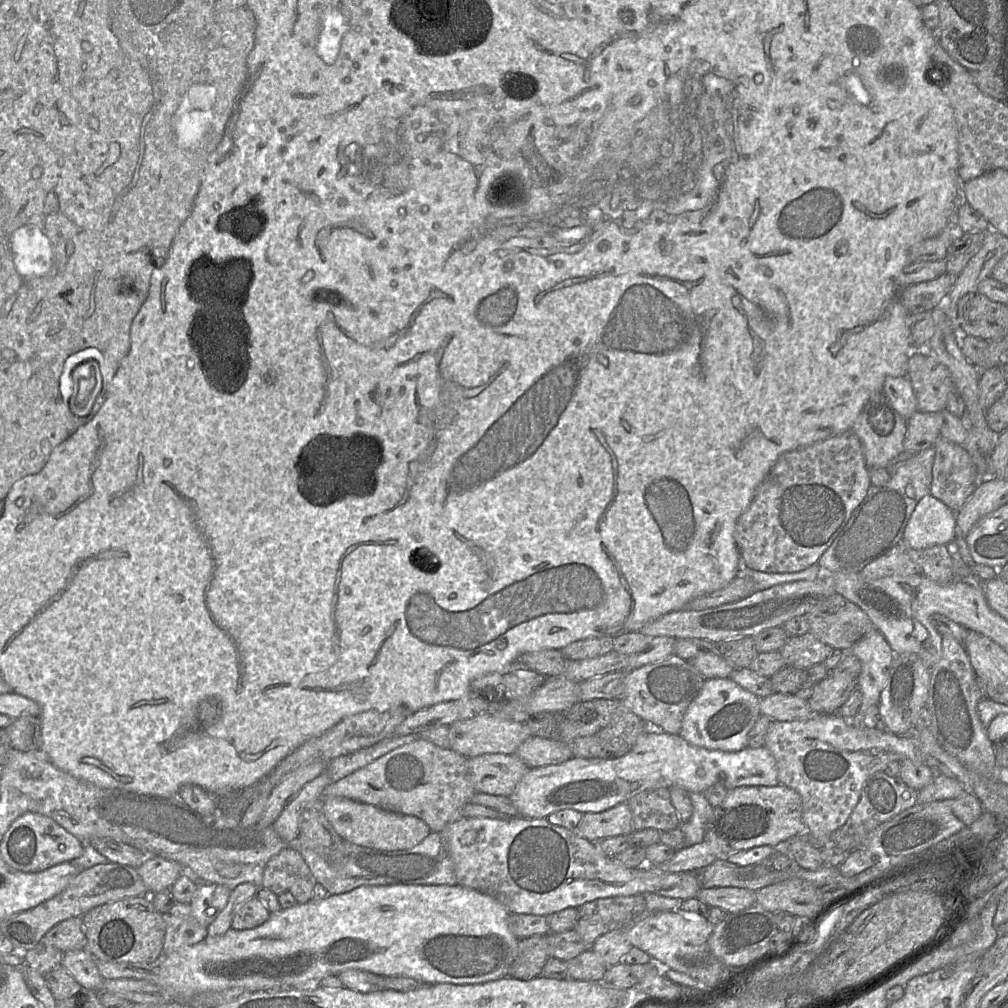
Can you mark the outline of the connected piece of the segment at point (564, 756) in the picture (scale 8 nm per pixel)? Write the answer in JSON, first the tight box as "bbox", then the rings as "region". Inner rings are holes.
{"bbox":[515,736,573,768],"region":[[[538,736],[522,742],[515,755],[529,768],[561,764],[573,757],[571,749],[561,740]]]}

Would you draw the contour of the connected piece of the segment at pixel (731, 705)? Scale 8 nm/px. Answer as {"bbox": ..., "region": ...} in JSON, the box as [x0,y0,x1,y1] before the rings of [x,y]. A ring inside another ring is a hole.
{"bbox":[679,677,761,752],"region":[[[729,677],[705,680],[700,693],[685,710],[679,735],[690,744],[710,750],[737,752],[747,747],[748,733],[761,715],[760,698]]]}

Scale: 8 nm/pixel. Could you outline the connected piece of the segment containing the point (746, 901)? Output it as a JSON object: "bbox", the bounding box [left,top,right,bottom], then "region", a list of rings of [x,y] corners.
{"bbox":[695,887,756,913],"region":[[[737,887],[702,888],[695,898],[709,907],[719,907],[728,913],[738,913],[756,905],[756,892]]]}

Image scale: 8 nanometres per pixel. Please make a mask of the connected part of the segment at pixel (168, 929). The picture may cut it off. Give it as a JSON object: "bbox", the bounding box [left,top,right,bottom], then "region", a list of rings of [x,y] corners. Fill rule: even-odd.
{"bbox":[163,903,208,955],"region":[[[176,903],[163,914],[165,937],[163,955],[194,945],[207,937],[208,926],[201,925],[193,916],[190,904]]]}

